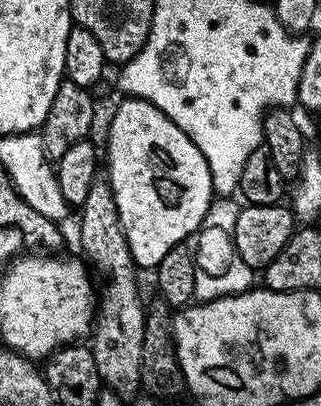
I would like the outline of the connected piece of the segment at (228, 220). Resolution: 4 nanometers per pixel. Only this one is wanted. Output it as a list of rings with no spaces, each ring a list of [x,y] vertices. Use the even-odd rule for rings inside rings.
[[[222,196],[211,203],[200,228],[190,238],[193,252],[193,262],[196,264],[196,292],[197,301],[210,301],[223,298],[226,295],[242,294],[253,287],[255,271],[244,263],[235,248],[234,236],[236,220],[239,219],[241,205],[230,196]]]

